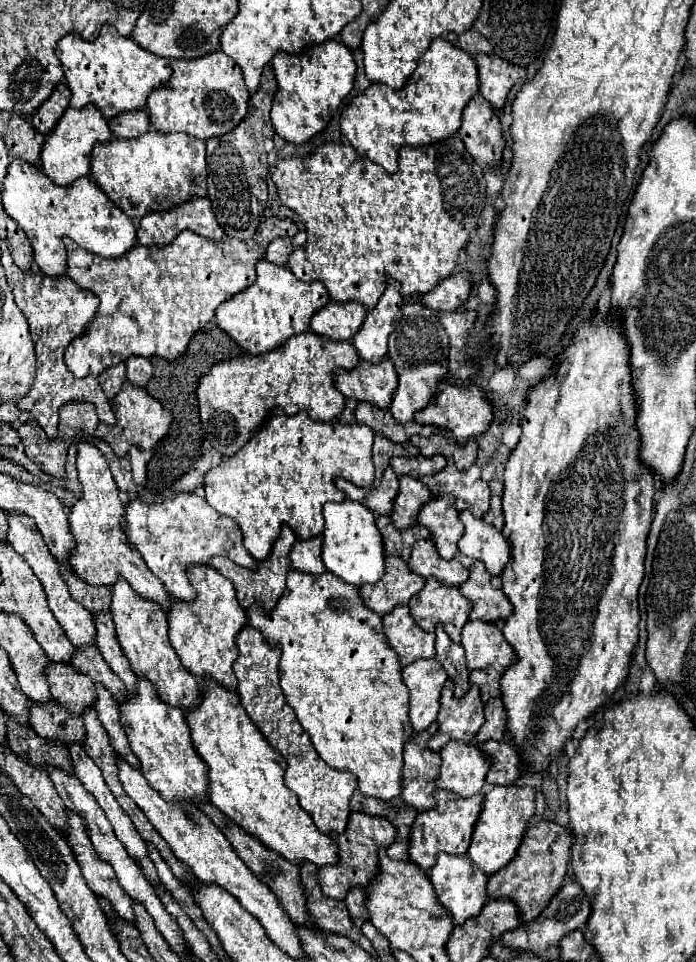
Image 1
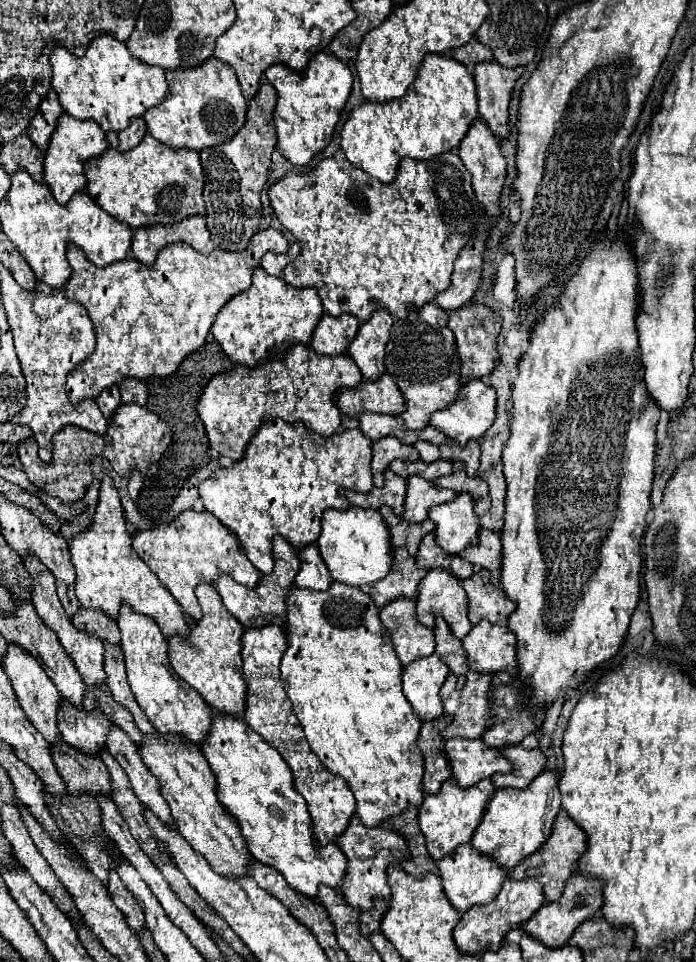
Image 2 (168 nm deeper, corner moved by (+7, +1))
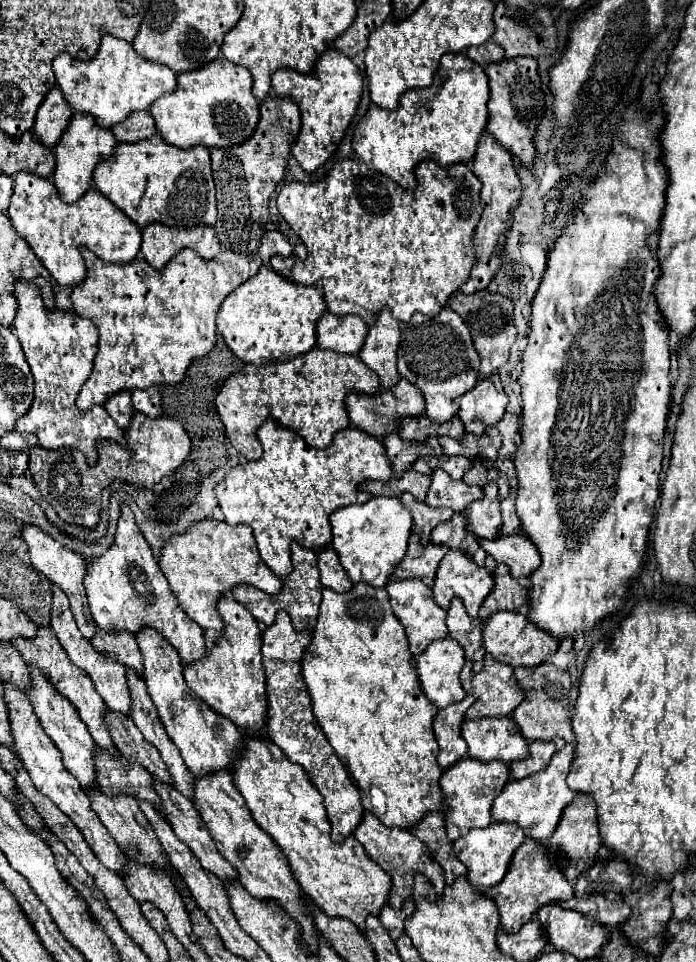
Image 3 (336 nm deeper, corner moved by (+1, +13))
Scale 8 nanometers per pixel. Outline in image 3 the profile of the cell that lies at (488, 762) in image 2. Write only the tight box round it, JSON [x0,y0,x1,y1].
[463,717,529,763]

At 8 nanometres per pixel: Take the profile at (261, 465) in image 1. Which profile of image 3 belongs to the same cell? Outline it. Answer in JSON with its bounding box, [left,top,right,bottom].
[217,419,393,577]

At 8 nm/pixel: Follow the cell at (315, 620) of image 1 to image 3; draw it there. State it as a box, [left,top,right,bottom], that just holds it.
[303,585,447,829]

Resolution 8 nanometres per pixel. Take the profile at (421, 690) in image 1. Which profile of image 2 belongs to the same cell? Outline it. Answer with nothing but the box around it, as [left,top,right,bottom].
[403,653,447,721]

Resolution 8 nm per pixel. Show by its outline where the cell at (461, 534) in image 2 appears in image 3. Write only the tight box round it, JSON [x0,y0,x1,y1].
[463,483,503,539]

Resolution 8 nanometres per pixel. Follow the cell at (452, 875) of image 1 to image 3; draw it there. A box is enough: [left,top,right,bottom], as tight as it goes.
[453,821,525,889]

